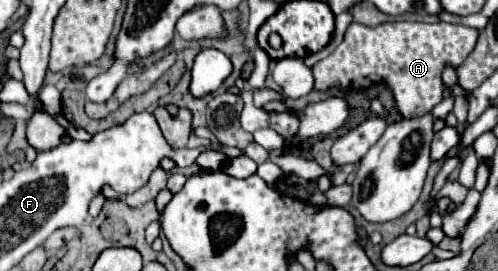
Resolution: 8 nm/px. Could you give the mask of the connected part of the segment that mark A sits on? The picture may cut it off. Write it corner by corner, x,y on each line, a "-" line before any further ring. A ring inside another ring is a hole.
353,22
333,54
313,66
315,88
319,92
325,92
333,86
339,90
365,90
371,84
383,82
391,90
403,118
421,118
443,100
443,70
447,66
459,68
463,64
477,42
477,34
479,32
473,28
445,22
383,22
372,29

